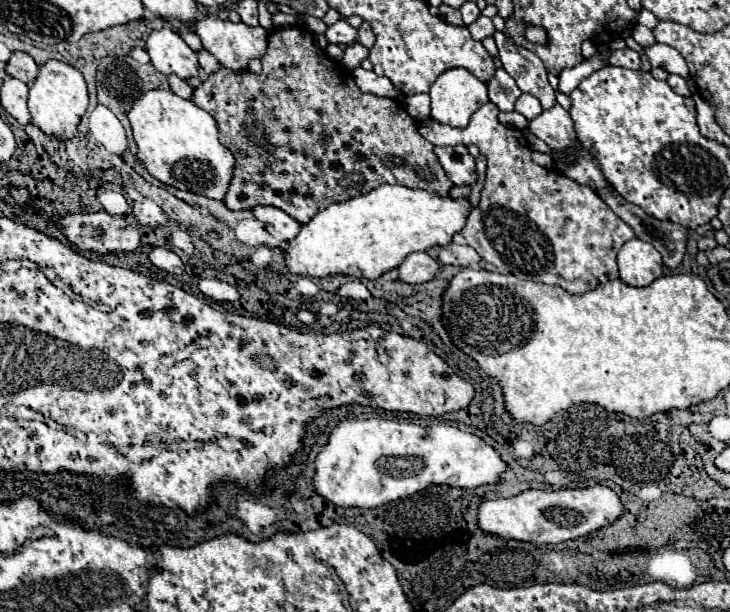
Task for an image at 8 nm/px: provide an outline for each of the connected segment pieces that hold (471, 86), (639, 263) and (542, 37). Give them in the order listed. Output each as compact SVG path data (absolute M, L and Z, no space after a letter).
M465 68L445 70L431 86L431 118L439 124L453 128L465 128L475 110L479 110L487 98L487 84L477 80Z
M639 238L623 244L617 254L619 278L629 286L649 286L655 278L663 276L663 262L659 252Z
M525 26L525 38L535 44L547 42L547 34L545 34L545 30L541 30L541 26Z

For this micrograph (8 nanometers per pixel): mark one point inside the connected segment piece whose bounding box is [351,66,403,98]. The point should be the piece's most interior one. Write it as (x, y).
(369, 81)

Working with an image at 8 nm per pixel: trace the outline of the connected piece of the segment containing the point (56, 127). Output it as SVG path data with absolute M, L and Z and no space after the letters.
M49 60L45 66L41 66L39 76L29 90L31 122L45 134L57 136L65 142L77 134L77 126L87 110L87 102L87 84L83 80L83 74L61 60Z

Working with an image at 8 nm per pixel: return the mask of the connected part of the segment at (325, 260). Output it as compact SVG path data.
M383 184L369 194L335 202L301 226L299 234L287 242L285 266L291 274L323 278L333 274L377 280L387 270L397 268L409 254L451 242L467 220L469 202L465 198L441 198L425 190Z

